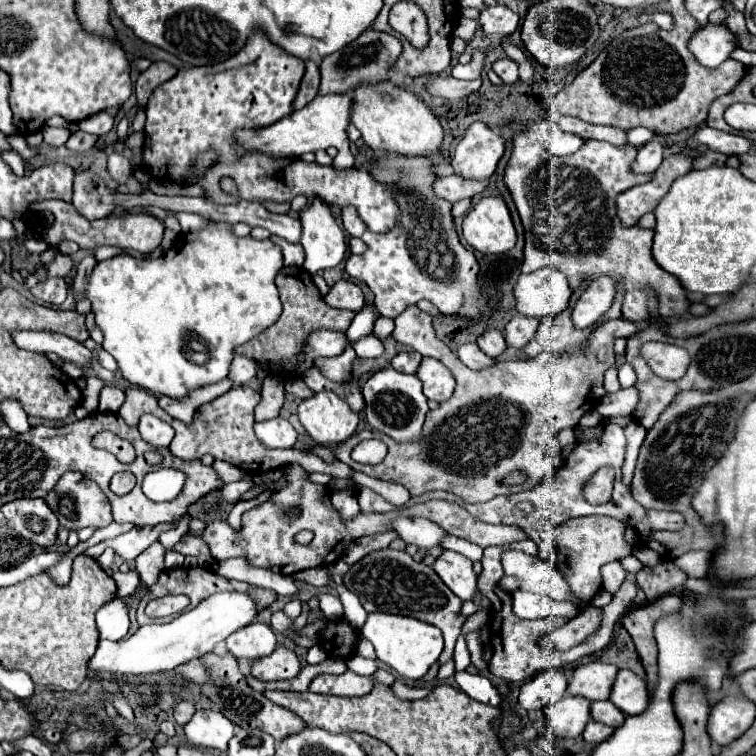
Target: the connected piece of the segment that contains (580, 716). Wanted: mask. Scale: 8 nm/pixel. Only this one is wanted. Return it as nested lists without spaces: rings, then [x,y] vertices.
[[[565,695],[561,701],[543,709],[549,733],[557,739],[569,739],[583,733],[589,721],[589,701],[585,697]]]

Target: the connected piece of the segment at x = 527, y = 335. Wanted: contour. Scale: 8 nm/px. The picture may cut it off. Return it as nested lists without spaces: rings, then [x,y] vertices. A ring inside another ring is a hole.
[[[515,315],[507,325],[505,325],[505,341],[507,345],[521,349],[525,347],[537,333],[539,327],[539,319],[531,319],[531,317],[523,317],[523,315]]]

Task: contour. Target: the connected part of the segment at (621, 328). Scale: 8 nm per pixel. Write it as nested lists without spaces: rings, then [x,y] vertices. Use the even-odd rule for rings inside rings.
[[[417,305],[405,307],[405,311],[393,321],[393,337],[421,355],[441,361],[455,375],[457,387],[449,401],[443,401],[435,411],[427,413],[421,441],[397,443],[395,439],[381,435],[389,453],[379,465],[359,465],[351,459],[353,447],[365,439],[373,439],[373,431],[361,431],[353,435],[353,439],[347,439],[331,449],[335,457],[351,469],[383,481],[399,483],[407,487],[413,497],[445,489],[459,495],[465,503],[483,503],[497,495],[527,491],[545,481],[563,461],[557,433],[563,427],[575,427],[579,417],[585,411],[595,409],[597,401],[605,393],[603,373],[615,365],[615,339],[631,337],[639,331],[633,321],[611,319],[601,323],[589,335],[585,347],[575,353],[555,355],[541,351],[535,359],[503,361],[489,369],[471,371],[449,351],[445,343],[435,337],[431,315],[423,313]],[[517,469],[527,475],[527,481],[515,487],[503,485],[503,479]]]

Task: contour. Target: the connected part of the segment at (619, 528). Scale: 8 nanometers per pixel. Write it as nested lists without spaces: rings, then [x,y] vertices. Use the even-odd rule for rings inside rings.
[[[593,515],[593,517],[577,517],[561,523],[553,529],[553,535],[557,539],[557,557],[555,567],[563,573],[565,581],[569,583],[571,591],[583,599],[591,601],[595,593],[601,589],[601,565],[615,561],[617,557],[627,557],[631,553],[631,543],[625,541],[625,523],[613,517]]]

